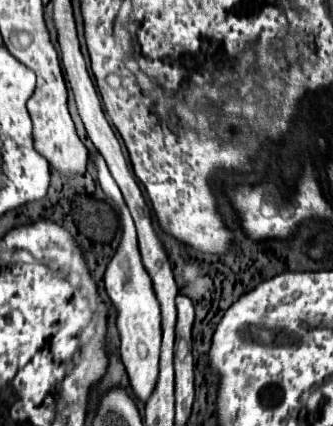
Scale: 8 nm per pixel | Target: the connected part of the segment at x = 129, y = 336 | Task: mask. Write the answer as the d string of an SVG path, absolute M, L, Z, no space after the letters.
M97 154L93 158L97 172L99 172L99 184L103 188L103 192L115 200L115 204L121 208L121 226L123 226L123 238L121 244L115 252L115 256L111 258L107 270L105 270L105 290L113 302L113 306L117 308L117 328L121 334L121 360L127 368L129 374L129 382L131 388L135 392L135 396L145 404L157 384L157 376L159 376L159 350L161 350L161 308L157 304L157 296L153 290L153 282L141 262L141 252L139 252L139 242L137 242L137 232L135 232L135 224L129 216L129 210L123 204L123 196L119 192L119 186L115 184L115 180L111 178L105 160Z

